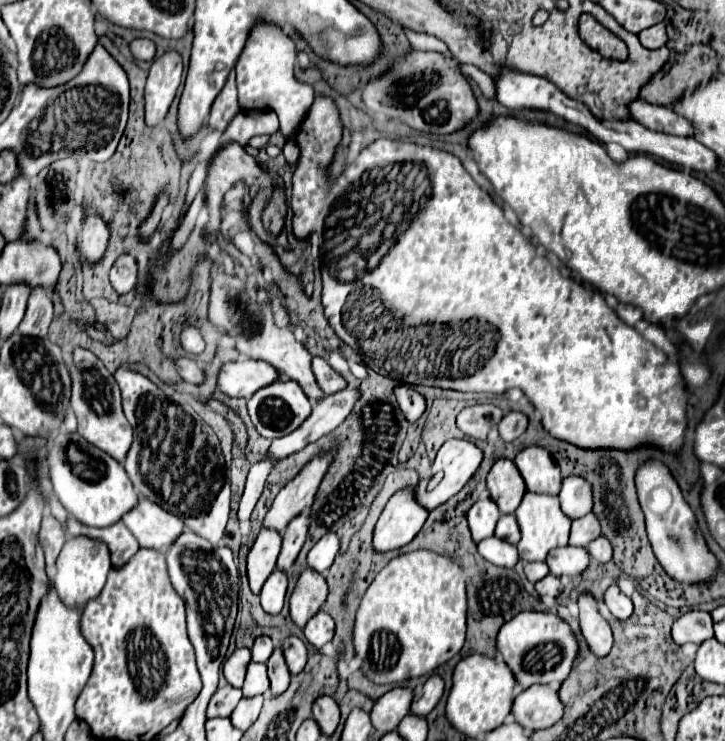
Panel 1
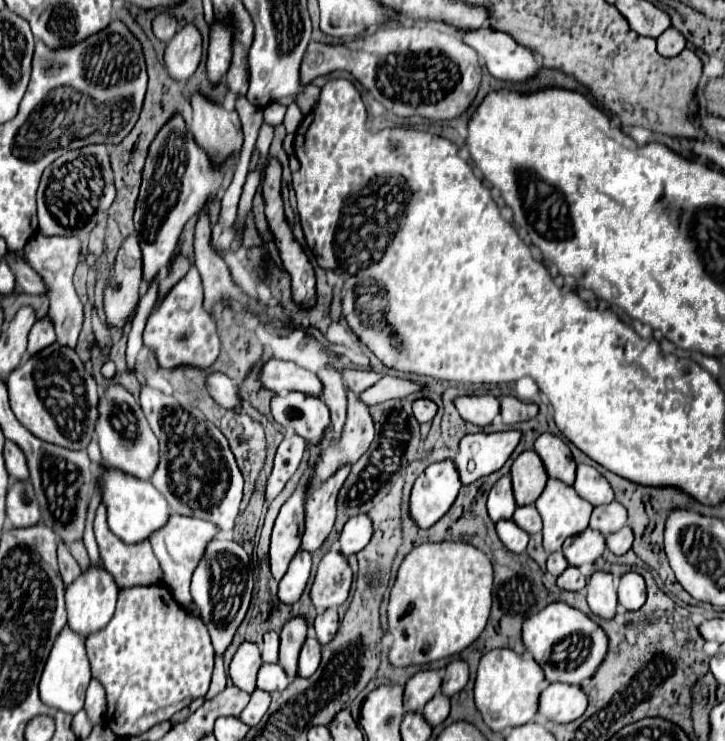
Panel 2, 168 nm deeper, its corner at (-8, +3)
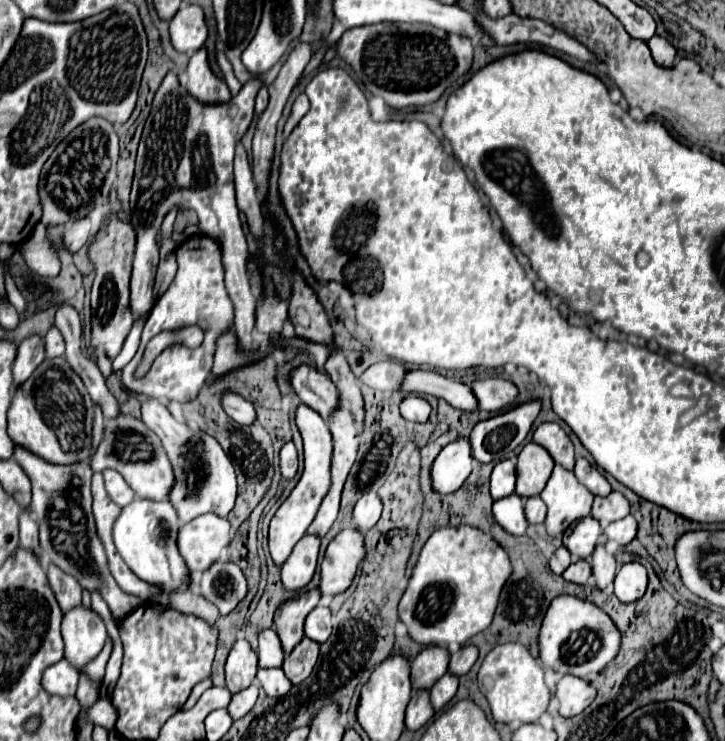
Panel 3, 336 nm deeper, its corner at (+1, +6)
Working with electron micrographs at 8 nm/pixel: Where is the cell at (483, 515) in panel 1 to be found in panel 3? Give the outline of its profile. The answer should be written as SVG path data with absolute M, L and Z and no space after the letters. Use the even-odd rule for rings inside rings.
M502 460L494 466L492 476L490 476L490 496L492 500L506 498L514 492L514 482L516 482L516 472L512 460Z

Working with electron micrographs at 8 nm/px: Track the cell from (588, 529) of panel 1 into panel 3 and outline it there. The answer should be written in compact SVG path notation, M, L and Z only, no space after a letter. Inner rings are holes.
M612 492L612 494L604 496L604 498L596 496L590 514L592 514L592 518L596 518L600 522L602 528L606 528L608 524L628 516L628 512L630 512L628 500L620 492Z

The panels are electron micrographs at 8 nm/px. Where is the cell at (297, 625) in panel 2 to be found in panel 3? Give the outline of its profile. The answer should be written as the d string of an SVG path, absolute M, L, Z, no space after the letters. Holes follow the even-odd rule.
M302 592L290 600L286 600L274 614L274 626L278 632L278 638L282 642L284 656L292 652L292 648L304 638L304 620L312 612L312 608L318 604L320 592Z

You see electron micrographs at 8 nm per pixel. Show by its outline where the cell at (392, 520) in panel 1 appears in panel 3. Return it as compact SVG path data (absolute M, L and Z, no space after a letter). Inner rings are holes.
M468 440L450 442L440 450L440 454L434 458L430 468L430 480L432 490L438 494L452 494L456 492L468 474L472 472L472 456L468 448Z

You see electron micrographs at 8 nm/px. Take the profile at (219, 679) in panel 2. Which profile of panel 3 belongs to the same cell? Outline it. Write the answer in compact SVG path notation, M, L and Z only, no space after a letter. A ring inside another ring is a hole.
M172 590L170 592L170 606L184 612L184 614L196 614L206 624L216 624L216 620L218 620L216 608L192 590Z

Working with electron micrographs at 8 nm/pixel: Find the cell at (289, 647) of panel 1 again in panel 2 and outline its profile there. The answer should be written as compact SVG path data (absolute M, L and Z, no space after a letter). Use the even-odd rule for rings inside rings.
M307 637L301 655L299 655L299 669L297 669L297 677L309 677L317 671L321 663L321 645L315 637Z

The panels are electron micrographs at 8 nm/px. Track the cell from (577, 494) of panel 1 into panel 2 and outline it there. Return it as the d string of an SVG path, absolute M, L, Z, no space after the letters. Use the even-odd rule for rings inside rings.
M591 465L577 467L575 491L591 505L603 505L603 503L613 501L613 489L609 481L603 475L599 475L599 471Z

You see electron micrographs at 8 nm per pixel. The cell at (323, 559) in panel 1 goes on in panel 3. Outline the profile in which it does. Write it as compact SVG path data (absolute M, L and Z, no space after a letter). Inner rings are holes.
M370 492L370 494L364 494L356 506L354 506L354 512L352 512L352 526L360 532L368 532L380 518L380 512L382 512L382 504L380 504L380 498L378 494Z

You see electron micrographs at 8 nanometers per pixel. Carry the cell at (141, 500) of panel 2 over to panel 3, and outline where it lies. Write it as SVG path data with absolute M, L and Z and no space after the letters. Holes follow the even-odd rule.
M132 500L126 504L120 512L120 516L114 522L112 534L114 544L118 548L118 554L124 558L124 562L146 582L160 584L164 588L164 594L156 600L152 600L154 608L168 608L168 592L174 588L184 586L186 578L186 564L180 560L180 554L176 552L176 532L180 528L176 510L168 500L156 502L156 500Z

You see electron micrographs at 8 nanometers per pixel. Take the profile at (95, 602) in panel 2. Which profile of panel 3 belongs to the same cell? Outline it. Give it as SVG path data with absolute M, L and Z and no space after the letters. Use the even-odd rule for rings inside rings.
M80 604L64 614L62 638L66 644L64 656L82 670L82 666L102 650L108 634L100 614Z

